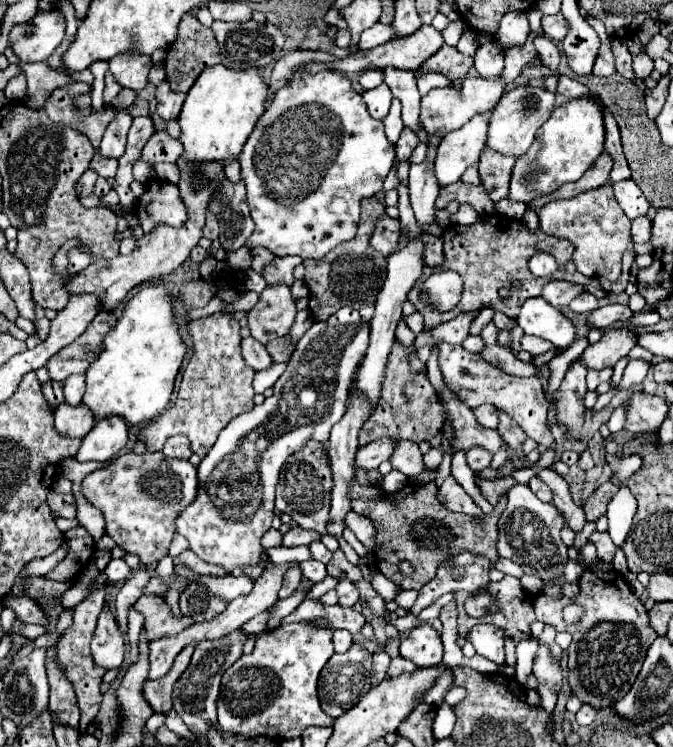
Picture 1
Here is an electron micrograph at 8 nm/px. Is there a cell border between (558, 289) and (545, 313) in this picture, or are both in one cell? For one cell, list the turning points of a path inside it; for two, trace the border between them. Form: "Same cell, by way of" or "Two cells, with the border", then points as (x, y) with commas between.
Two cells, with the border (541, 295), (545, 300), (547, 300), (549, 304), (552, 304), (553, 306), (556, 306), (557, 308), (561, 309)

